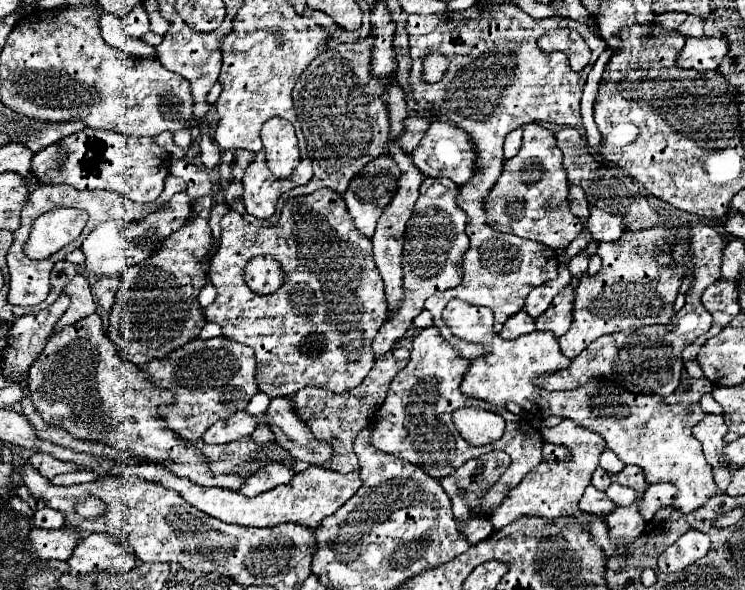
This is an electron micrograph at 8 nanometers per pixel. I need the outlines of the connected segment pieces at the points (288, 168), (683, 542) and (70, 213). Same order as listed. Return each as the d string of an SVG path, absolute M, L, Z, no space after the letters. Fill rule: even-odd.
M271 119L262 126L261 139L265 145L267 167L277 177L287 177L287 173L291 173L299 165L299 147L293 125L285 119ZM279 123L281 127L285 127L285 141L273 139L273 133L277 129L275 125Z
M689 529L685 535L681 535L665 553L659 555L659 569L663 573L677 573L683 571L687 565L695 563L709 551L709 537Z
M53 209L35 219L23 251L29 259L47 259L67 243L75 241L85 223L87 213L81 209Z

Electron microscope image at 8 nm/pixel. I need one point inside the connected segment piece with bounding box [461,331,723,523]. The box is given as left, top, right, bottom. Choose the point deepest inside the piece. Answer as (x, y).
(654, 432)

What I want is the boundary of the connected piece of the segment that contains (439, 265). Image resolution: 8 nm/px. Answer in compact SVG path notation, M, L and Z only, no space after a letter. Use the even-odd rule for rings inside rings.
M425 177L419 187L419 197L413 209L411 219L407 221L405 233L405 257L403 257L403 285L405 299L399 313L391 313L385 325L373 339L373 355L385 355L393 349L393 345L405 335L411 327L411 321L423 311L423 303L427 297L437 295L441 291L453 289L463 279L463 255L469 249L469 239L465 235L465 213L455 203L459 187L443 177Z

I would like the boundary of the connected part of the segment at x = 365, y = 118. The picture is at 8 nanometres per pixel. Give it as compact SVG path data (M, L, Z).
M373 39L337 45L321 53L309 69L299 77L293 89L295 111L307 139L307 153L313 163L313 179L299 187L297 195L309 195L323 187L343 195L351 179L375 157L387 153L387 109L381 103L381 91L387 81L379 81L369 73Z

